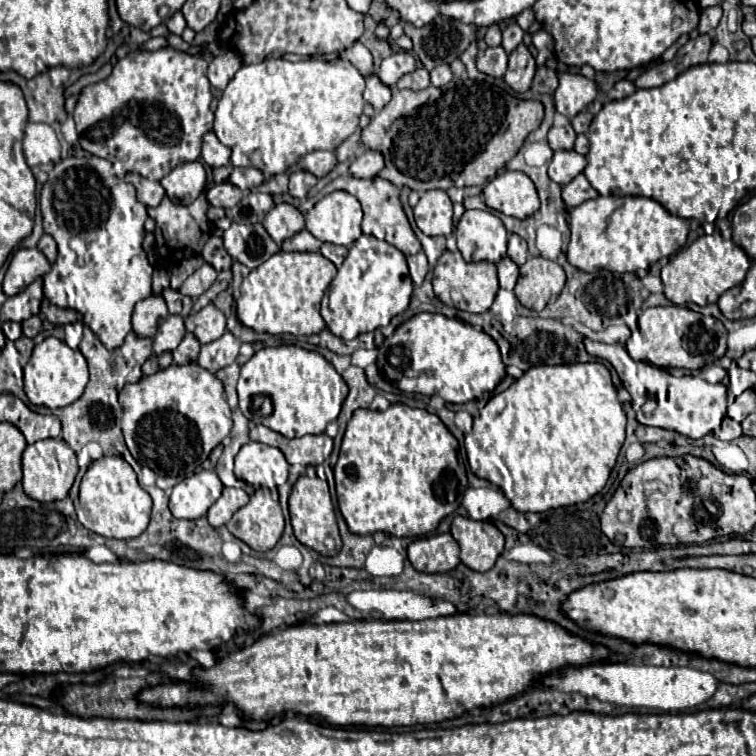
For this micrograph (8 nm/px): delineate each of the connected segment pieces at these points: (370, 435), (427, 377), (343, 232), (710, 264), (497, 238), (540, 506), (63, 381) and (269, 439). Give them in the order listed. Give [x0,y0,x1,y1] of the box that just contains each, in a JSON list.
[[334,403,468,537],[378,313,505,403],[304,191,362,247],[662,232,750,307],[454,211,508,263],[464,363,626,511],[24,337,88,409],[250,425,333,465]]

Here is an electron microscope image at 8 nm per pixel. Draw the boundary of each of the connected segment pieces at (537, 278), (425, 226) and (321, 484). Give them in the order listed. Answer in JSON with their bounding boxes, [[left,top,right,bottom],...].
[[514,257,566,311],[414,191,452,235],[290,475,342,557]]

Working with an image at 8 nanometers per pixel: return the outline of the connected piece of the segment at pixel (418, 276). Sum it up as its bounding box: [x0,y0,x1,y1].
[408,251,428,285]

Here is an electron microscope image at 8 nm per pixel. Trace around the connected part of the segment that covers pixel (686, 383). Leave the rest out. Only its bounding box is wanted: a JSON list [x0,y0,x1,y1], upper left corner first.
[586,339,726,439]

